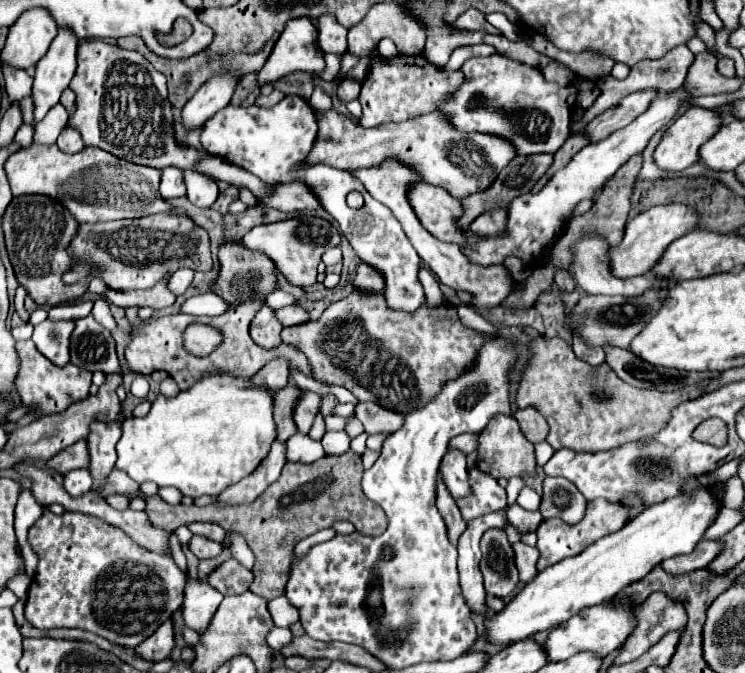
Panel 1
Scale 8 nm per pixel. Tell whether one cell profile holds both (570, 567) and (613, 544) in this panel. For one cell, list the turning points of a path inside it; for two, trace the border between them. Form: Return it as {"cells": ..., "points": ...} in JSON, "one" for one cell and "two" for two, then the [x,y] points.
{"cells":"one","points":[[591,555]]}

